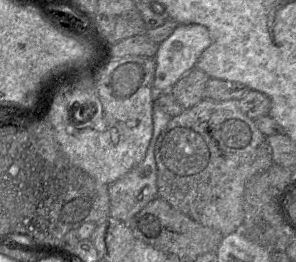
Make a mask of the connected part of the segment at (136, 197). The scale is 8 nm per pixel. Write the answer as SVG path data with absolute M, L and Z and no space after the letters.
M155 105L153 108L153 135L147 148L146 154L143 160L133 167L127 174L108 185L109 197L110 197L110 217L116 218L122 222L128 222L134 215L136 215L142 208L144 208L149 202L158 197L157 188L157 165L155 161L155 145L160 133L166 128L171 116L164 112L159 105Z

